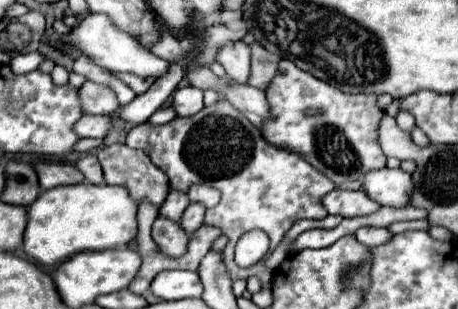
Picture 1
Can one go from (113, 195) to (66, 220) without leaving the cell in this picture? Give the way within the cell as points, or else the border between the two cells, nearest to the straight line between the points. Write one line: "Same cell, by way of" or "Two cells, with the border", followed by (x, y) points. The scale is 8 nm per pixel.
Same cell, by way of (90, 213)

